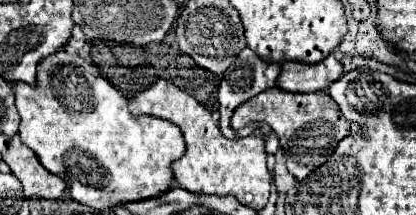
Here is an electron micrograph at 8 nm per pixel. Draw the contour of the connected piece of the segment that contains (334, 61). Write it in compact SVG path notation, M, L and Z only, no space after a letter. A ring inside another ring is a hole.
M333 53L327 55L327 59L323 59L321 63L287 61L281 65L277 87L291 93L325 91L341 75L343 75L343 65Z

